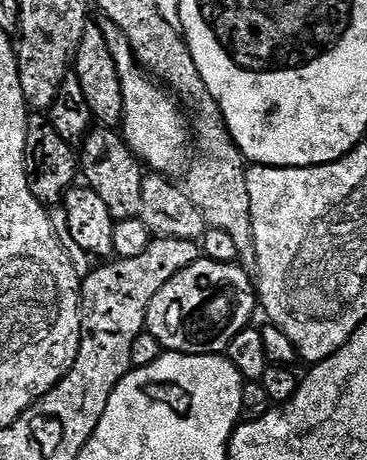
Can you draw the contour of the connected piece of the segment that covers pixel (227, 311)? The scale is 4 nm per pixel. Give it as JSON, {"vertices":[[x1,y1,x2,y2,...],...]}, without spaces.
{"vertices":[[197,258,172,274,151,297,145,311,145,330,172,354,223,354,233,336,252,321,251,313,257,310,257,286,242,265]]}

